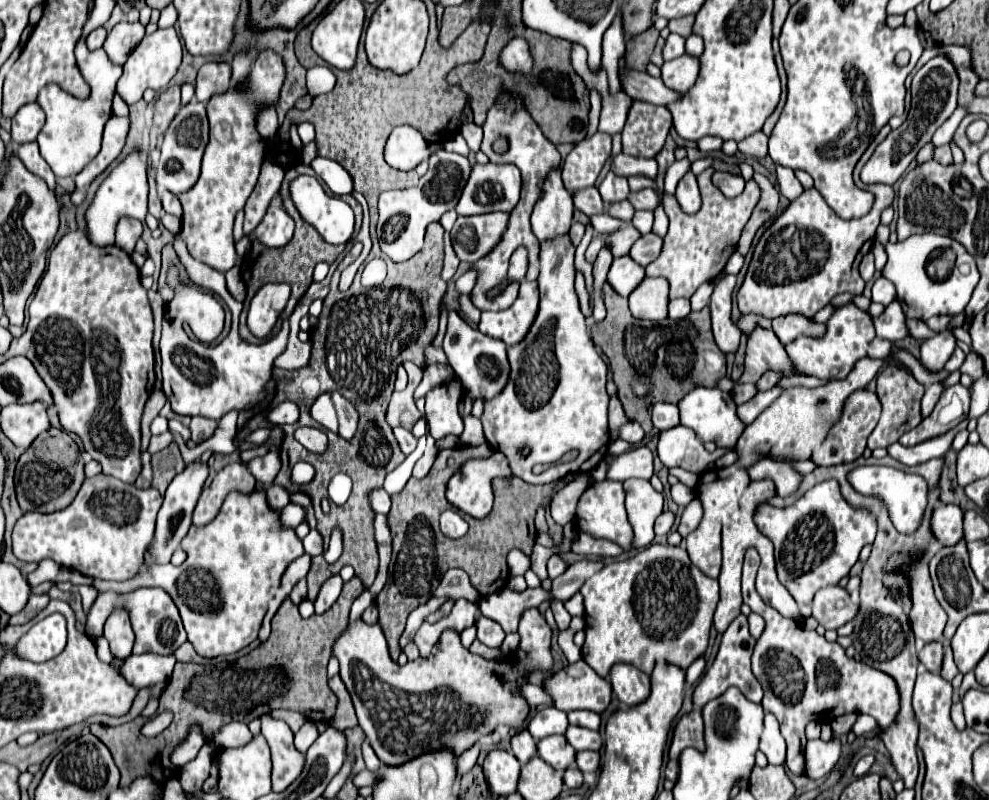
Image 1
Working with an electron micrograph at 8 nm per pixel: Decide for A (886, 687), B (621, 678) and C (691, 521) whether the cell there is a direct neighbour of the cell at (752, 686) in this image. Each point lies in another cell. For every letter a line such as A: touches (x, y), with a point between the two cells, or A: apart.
A: touches (754, 673)
B: apart
C: apart

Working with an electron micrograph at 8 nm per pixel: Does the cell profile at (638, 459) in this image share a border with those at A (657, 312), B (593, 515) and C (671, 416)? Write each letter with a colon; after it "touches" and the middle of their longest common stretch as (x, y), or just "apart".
A: apart
B: touches (614, 479)
C: apart

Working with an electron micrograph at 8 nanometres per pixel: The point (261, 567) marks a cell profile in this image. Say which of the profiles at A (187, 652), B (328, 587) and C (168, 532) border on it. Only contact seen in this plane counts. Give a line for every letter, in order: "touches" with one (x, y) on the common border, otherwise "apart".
A: touches (192, 646)
B: apart
C: touches (184, 536)

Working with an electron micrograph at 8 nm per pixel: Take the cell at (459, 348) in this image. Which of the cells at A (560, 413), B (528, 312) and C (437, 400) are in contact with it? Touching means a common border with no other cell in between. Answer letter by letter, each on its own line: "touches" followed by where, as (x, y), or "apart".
A: touches (506, 379)
B: touches (492, 337)
C: touches (460, 382)

